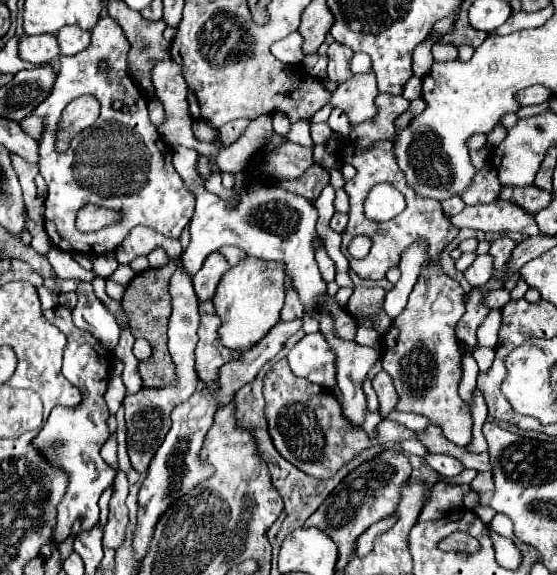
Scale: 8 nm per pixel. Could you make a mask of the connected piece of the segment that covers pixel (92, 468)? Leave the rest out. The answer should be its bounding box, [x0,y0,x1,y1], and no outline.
[34,306,116,546]

